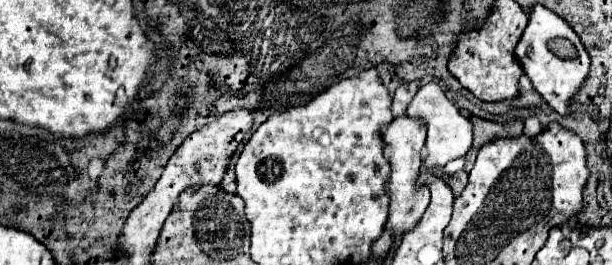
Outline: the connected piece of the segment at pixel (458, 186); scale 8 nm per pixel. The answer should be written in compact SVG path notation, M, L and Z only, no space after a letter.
M461 170L461 172L453 174L453 176L451 176L451 178L447 178L447 180L449 180L449 186L451 186L453 194L455 194L455 196L459 196L459 194L463 192L465 184L467 184L467 172L465 172L465 170Z

